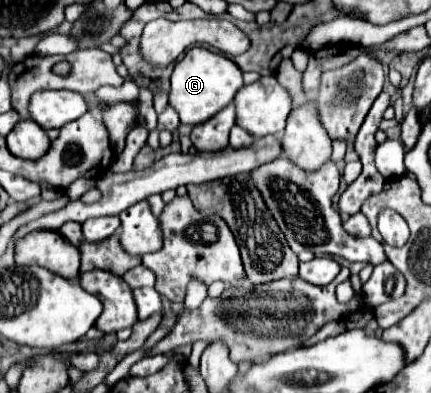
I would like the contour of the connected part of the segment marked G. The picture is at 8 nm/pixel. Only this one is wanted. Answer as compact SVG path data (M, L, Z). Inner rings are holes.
M191 48L183 60L175 64L171 74L169 106L179 114L181 124L201 124L215 116L221 108L233 102L237 90L243 86L239 66L223 54L209 52L207 48Z

